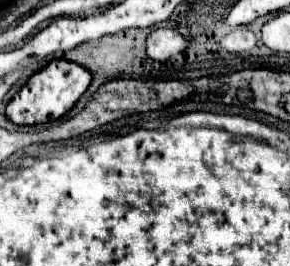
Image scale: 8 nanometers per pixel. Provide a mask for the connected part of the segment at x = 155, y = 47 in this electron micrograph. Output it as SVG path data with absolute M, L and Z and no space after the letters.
M156 28L146 38L146 52L152 60L168 60L186 48L186 40L174 28Z

